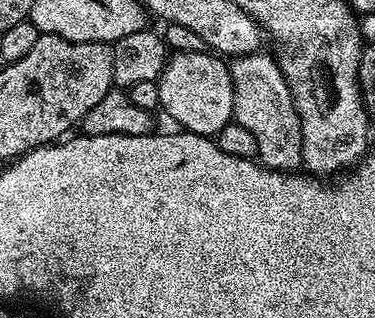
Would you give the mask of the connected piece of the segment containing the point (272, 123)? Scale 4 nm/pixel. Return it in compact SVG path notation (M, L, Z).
M265 53L238 55L228 63L228 72L234 85L232 118L258 141L258 159L271 171L295 172L303 164L302 125L290 85L279 62Z

